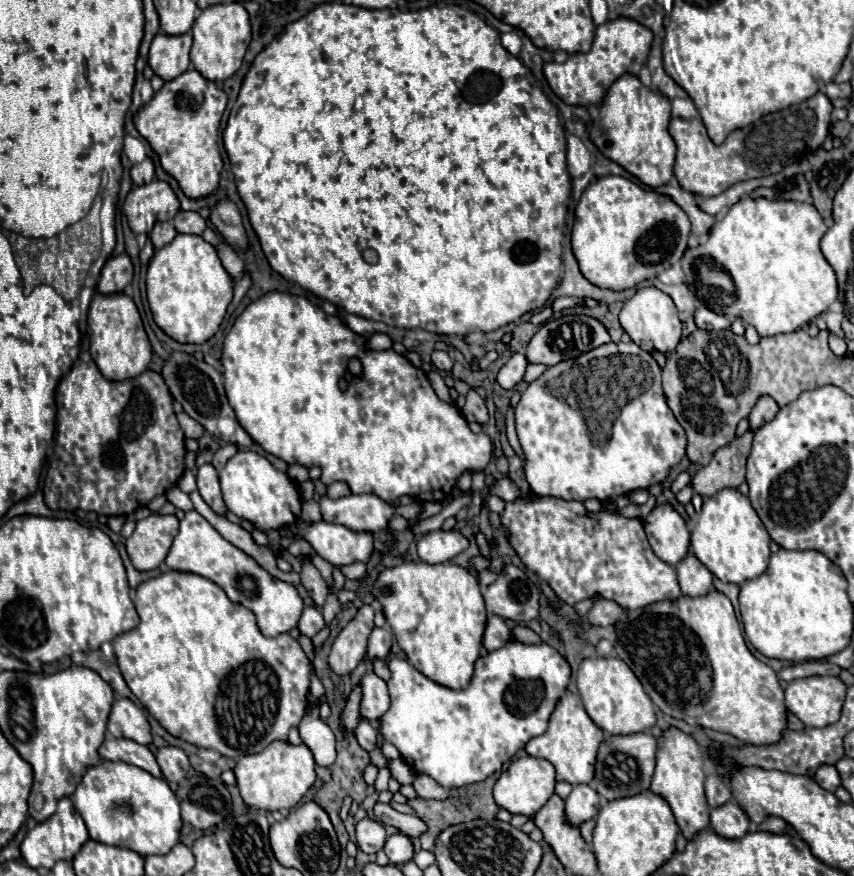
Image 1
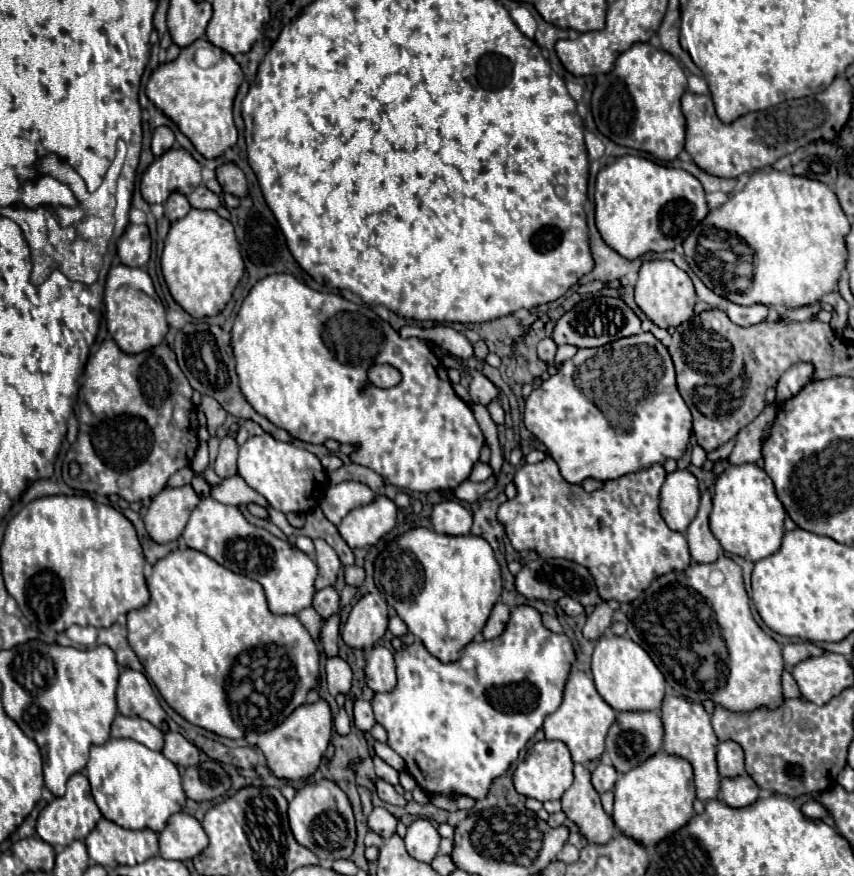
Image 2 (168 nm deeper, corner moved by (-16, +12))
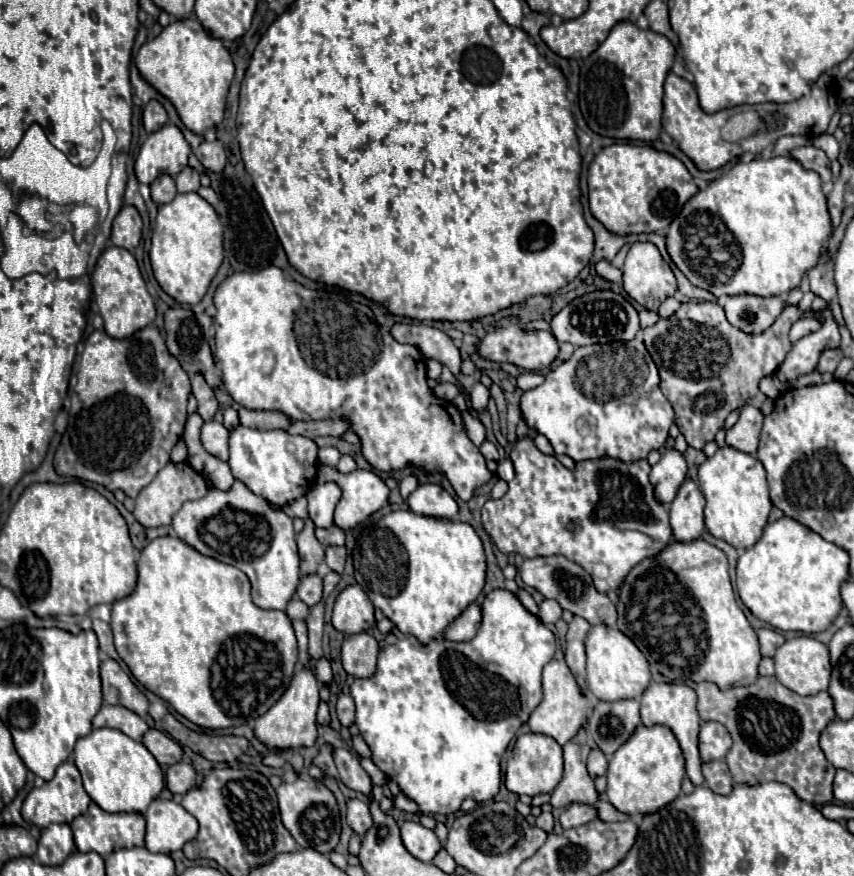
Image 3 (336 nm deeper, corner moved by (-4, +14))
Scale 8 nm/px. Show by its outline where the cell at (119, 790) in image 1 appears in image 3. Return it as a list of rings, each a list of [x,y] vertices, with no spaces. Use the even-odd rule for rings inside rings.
[[[92,729],[74,745],[74,763],[82,775],[84,789],[90,799],[108,813],[140,813],[160,797],[164,789],[164,773],[152,753],[138,741],[118,729]]]

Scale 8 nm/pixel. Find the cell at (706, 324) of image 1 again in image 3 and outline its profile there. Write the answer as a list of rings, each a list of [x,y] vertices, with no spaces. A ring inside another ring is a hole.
[[[736,295],[728,297],[724,303],[726,319],[730,324],[750,333],[756,333],[756,329],[770,325],[782,309],[784,301],[778,297],[764,299],[756,295]]]

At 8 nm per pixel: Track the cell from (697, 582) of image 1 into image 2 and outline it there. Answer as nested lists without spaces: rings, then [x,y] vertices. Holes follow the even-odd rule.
[[[704,491],[700,497],[700,507],[696,517],[690,521],[688,529],[686,529],[686,539],[690,545],[690,555],[696,563],[712,563],[718,559],[720,555],[720,543],[718,539],[712,535],[710,525],[708,525],[708,517],[712,511],[712,501],[710,501],[710,493]]]

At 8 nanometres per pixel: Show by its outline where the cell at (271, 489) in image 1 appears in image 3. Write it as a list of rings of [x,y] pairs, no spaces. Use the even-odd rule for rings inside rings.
[[[236,425],[230,431],[230,469],[236,481],[244,483],[252,493],[268,499],[274,505],[288,505],[306,495],[316,481],[316,453],[318,447],[312,439],[290,435],[284,429],[256,431]]]

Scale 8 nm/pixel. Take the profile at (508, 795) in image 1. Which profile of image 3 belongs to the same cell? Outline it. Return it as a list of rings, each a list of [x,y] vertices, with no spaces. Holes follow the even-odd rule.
[[[538,733],[520,735],[512,749],[512,757],[508,759],[506,789],[516,795],[534,797],[538,793],[552,793],[560,779],[562,779],[562,747],[552,737],[546,735]]]

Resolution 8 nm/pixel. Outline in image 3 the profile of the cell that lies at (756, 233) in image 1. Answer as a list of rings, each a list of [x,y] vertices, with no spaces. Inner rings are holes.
[[[756,157],[754,161],[750,163],[736,163],[728,175],[708,183],[708,189],[704,191],[698,191],[686,205],[684,209],[680,211],[680,217],[676,217],[672,221],[672,225],[668,227],[666,231],[666,247],[668,247],[668,253],[672,257],[672,261],[676,263],[676,267],[688,277],[688,281],[700,289],[706,289],[710,293],[714,293],[716,297],[720,295],[744,295],[744,293],[752,293],[752,295],[758,295],[758,297],[782,297],[786,295],[788,291],[796,289],[800,283],[802,283],[802,277],[814,269],[820,261],[820,255],[822,255],[822,247],[828,243],[828,239],[832,237],[832,219],[828,215],[828,207],[826,207],[826,195],[822,193],[822,187],[820,187],[820,177],[814,173],[814,171],[806,171],[800,167],[800,163],[796,163],[794,159],[790,157],[774,157],[774,159],[760,159]]]

